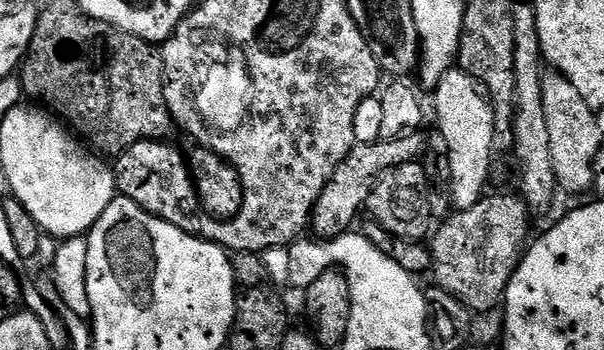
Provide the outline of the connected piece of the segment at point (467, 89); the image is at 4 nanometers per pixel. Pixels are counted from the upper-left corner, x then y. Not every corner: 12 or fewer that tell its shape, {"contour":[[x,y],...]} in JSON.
{"contour":[[455,66],[433,89],[437,135],[448,142],[452,202],[487,195],[494,108]]}

